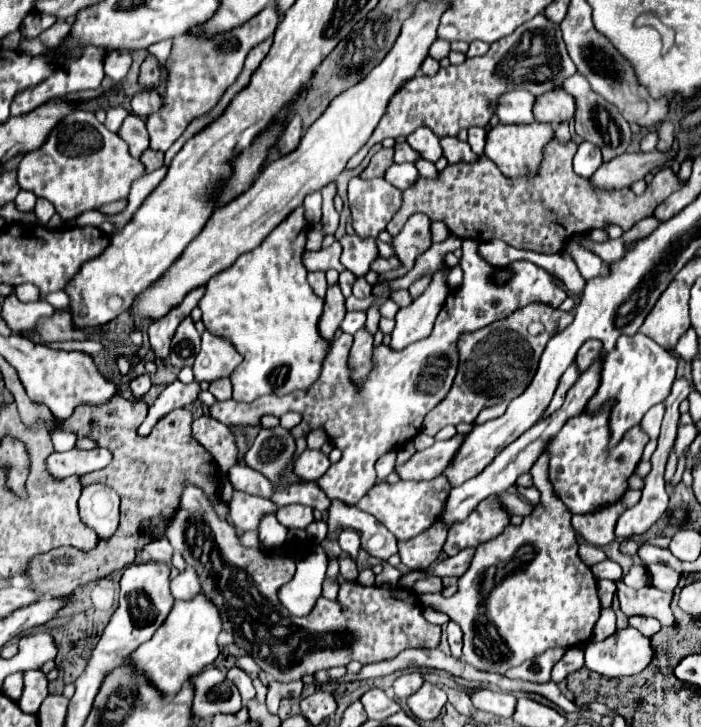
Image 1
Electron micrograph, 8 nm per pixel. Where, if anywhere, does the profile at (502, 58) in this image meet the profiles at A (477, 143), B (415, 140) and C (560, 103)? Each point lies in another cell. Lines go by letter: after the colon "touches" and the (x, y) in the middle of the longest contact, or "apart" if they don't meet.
A: touches (478, 126)
B: touches (423, 126)
C: touches (549, 92)

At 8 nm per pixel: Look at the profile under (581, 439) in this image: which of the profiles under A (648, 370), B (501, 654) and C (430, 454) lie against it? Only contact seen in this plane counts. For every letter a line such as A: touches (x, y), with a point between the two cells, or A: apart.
A: touches (608, 432)
B: touches (554, 485)
C: apart

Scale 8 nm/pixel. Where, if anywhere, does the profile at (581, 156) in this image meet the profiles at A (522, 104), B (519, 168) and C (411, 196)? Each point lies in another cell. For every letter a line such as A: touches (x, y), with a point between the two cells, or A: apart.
A: apart
B: apart
C: touches (573, 166)

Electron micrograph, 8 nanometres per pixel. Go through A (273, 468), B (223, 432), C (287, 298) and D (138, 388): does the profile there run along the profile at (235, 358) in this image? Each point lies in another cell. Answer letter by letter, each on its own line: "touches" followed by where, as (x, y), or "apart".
A: apart
B: apart
C: touches (231, 343)
D: apart

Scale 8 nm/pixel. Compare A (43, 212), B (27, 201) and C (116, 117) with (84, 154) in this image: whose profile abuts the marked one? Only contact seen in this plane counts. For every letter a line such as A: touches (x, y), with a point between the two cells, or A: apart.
A: touches (48, 200)
B: touches (30, 190)
C: touches (110, 129)

